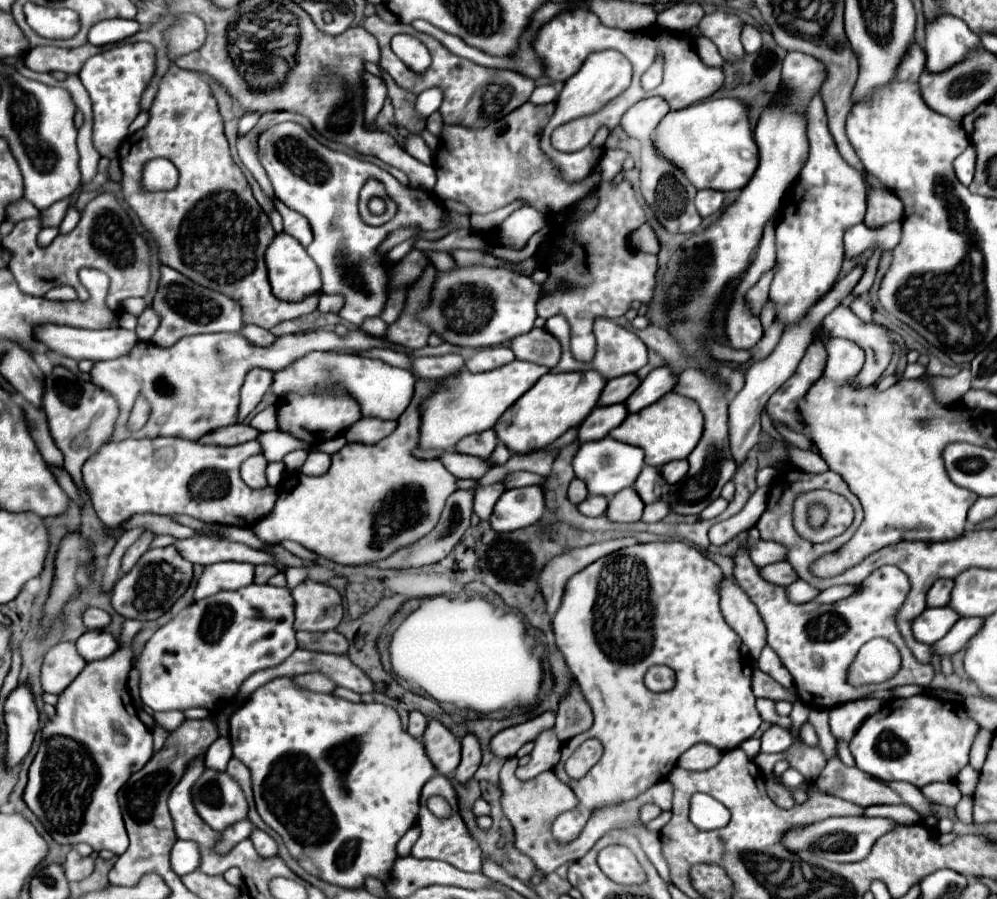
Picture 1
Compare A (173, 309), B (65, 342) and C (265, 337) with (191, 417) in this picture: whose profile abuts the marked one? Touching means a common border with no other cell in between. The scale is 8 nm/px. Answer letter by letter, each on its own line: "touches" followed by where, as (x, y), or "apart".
A: touches (192, 334)
B: touches (120, 356)
C: touches (253, 343)

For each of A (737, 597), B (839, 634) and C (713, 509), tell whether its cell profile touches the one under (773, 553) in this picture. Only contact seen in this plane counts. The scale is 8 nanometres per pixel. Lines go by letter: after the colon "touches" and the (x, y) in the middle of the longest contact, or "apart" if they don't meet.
A: apart
B: touches (750, 558)
C: apart

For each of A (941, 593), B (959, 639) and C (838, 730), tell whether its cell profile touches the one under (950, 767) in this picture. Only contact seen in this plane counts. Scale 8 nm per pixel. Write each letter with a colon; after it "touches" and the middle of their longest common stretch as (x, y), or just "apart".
A: apart
B: apart
C: touches (863, 722)

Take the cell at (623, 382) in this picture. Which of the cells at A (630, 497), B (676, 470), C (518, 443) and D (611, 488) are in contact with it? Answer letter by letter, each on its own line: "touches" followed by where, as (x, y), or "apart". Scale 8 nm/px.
A: apart
B: apart
C: touches (600, 392)
D: apart

